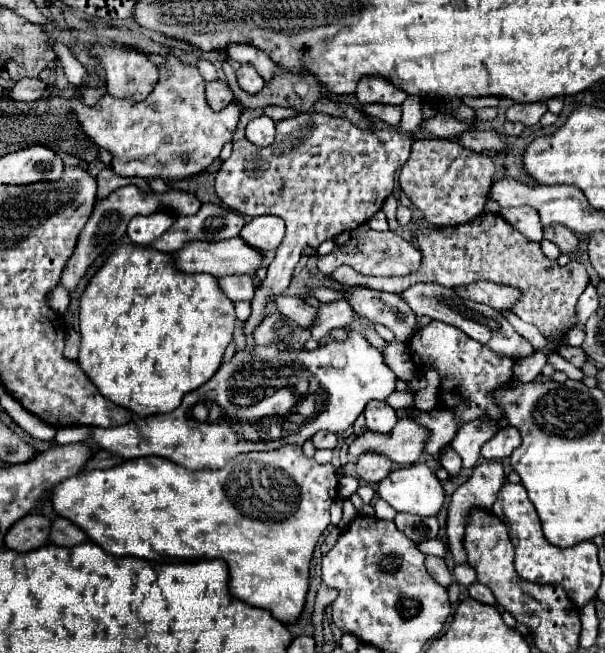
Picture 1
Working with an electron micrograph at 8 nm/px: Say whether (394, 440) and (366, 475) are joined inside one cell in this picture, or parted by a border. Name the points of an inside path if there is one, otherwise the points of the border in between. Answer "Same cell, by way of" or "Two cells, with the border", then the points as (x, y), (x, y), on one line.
Two cells, with the border (354, 460), (358, 459), (361, 455), (364, 454), (379, 454), (384, 455), (385, 457), (387, 457), (387, 459), (390, 459), (395, 464), (395, 467)

